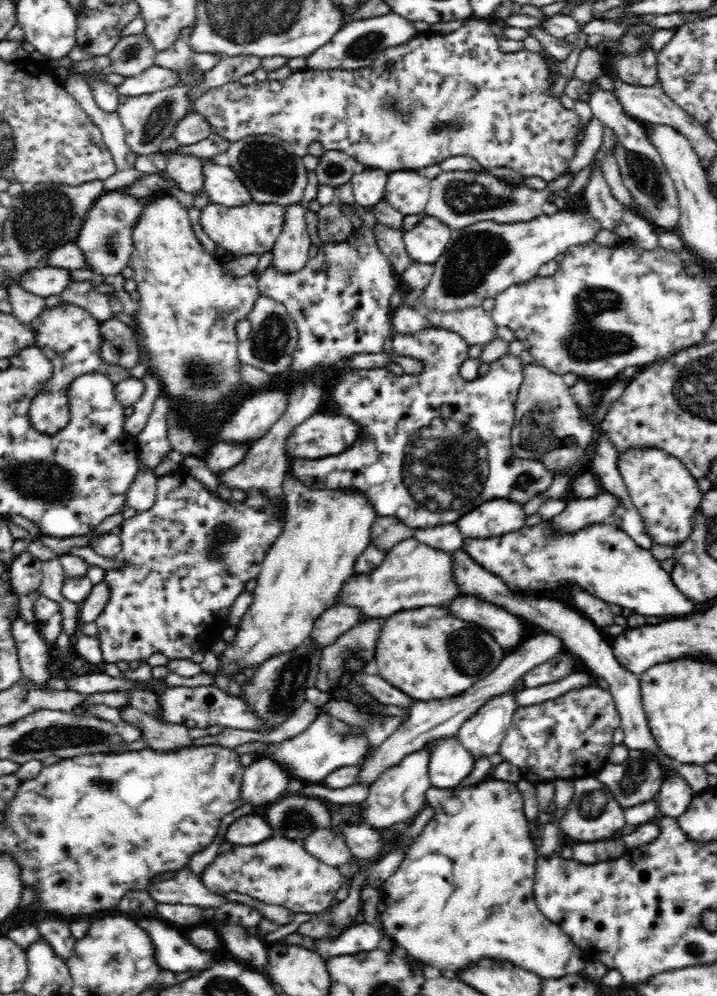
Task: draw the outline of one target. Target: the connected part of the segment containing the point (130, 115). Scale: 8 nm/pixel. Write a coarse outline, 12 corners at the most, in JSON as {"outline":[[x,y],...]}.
{"outline":[[194,53],[176,84],[127,97],[117,111],[136,157],[159,152],[190,112],[207,72]]}

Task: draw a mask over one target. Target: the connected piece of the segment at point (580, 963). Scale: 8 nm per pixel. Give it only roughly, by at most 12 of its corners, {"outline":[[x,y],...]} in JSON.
{"outline":[[517,784],[432,787],[377,923],[446,975],[584,952],[535,901]]}

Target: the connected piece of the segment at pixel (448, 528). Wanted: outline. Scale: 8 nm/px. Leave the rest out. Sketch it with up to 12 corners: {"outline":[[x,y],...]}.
{"outline":[[444,523],[413,537],[436,550],[453,553],[464,540],[457,523]]}

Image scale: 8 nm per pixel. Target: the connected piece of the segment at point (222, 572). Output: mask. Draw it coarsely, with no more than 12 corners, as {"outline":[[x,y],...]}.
{"outline":[[184,464],[128,512],[104,663],[210,646],[285,499],[222,499]]}

